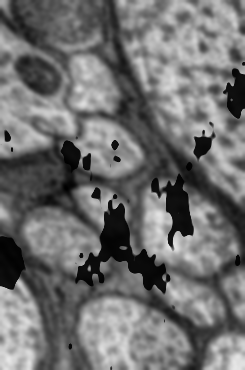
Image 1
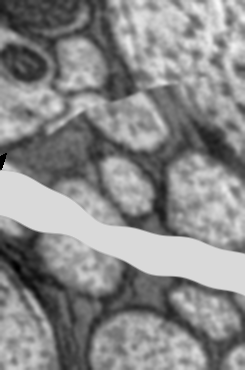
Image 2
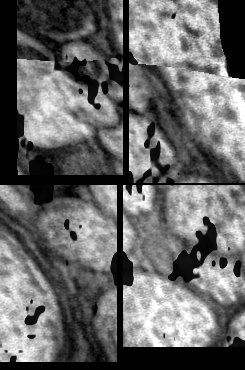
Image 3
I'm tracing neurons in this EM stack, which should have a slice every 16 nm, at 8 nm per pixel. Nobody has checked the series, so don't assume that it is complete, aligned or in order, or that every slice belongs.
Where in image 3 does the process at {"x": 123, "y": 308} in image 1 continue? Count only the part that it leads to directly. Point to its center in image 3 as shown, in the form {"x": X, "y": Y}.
{"x": 161, "y": 327}

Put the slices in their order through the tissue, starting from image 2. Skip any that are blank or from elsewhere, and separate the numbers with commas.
2, 3, 1

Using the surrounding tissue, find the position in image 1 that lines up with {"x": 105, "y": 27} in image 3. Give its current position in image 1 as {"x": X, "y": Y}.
{"x": 113, "y": 38}

